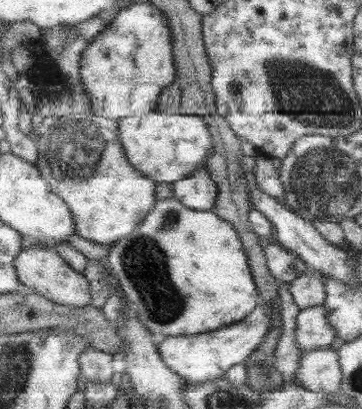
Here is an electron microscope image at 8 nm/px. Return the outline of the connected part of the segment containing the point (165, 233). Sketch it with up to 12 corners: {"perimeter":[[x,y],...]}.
{"perimeter":[[158,200],[106,259],[158,338],[261,305],[236,227]]}

